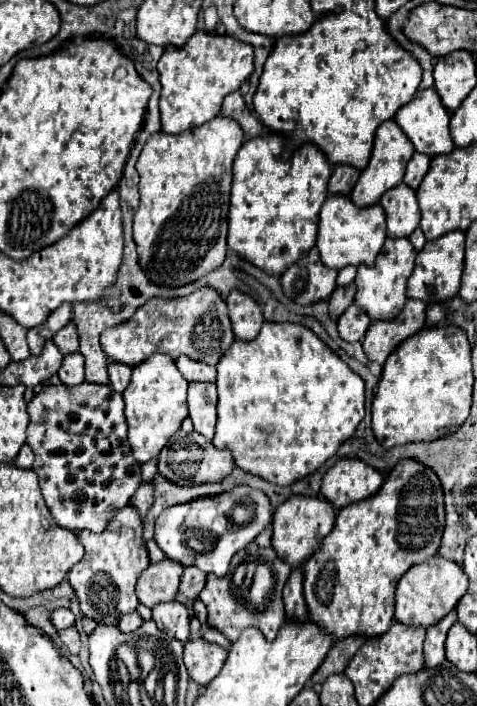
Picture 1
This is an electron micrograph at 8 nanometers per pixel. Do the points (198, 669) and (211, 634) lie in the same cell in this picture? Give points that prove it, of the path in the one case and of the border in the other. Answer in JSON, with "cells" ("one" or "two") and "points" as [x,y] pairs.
{"cells":"two","points":[[200,636],[203,639],[206,639],[211,643],[221,645],[221,647],[224,647],[226,650],[228,650]]}

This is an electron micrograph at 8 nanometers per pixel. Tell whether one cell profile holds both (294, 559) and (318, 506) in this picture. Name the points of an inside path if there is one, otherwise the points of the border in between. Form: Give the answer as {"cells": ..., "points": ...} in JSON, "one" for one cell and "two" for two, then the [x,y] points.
{"cells":"one","points":[[302,549]]}

